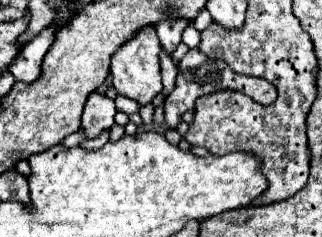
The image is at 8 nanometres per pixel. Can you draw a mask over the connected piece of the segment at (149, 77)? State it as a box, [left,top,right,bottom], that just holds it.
[112,28,162,106]

